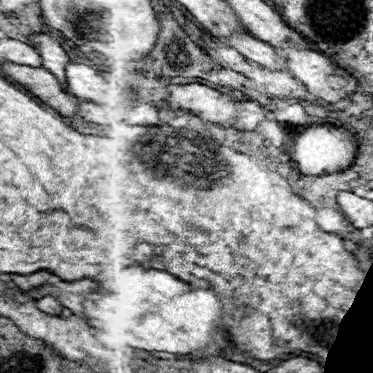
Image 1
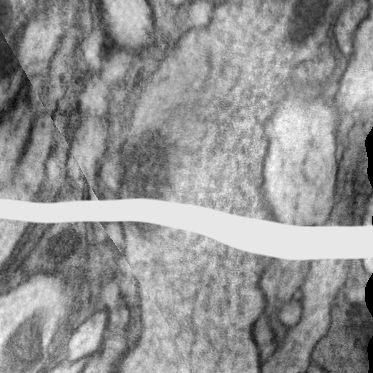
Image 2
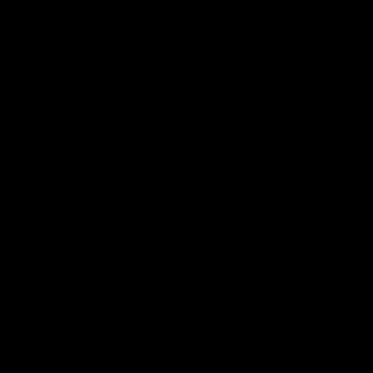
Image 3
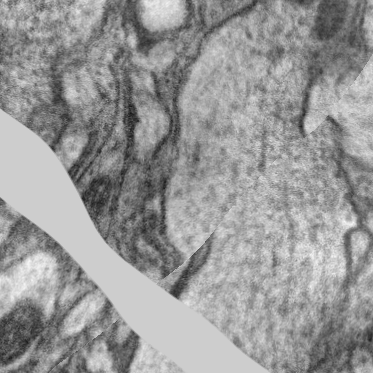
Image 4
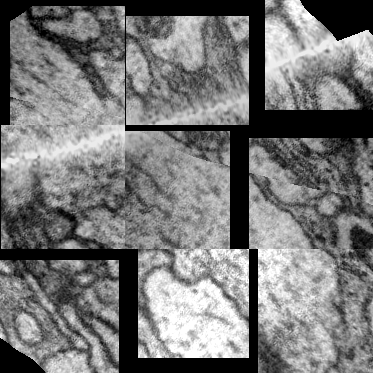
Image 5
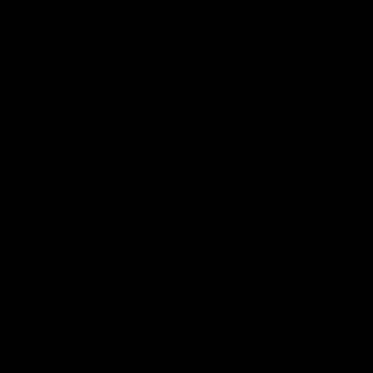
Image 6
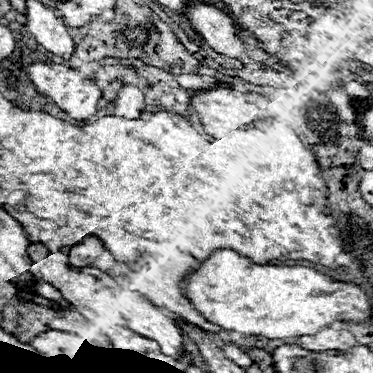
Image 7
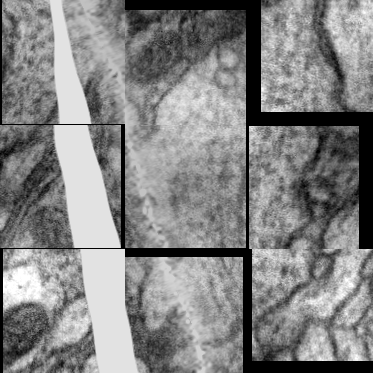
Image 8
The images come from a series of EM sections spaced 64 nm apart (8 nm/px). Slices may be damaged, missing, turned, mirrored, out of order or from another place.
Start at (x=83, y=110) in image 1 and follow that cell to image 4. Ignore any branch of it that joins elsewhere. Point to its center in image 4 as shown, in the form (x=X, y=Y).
(x=146, y=249)

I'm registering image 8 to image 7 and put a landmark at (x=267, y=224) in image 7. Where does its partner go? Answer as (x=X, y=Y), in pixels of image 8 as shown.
(x=291, y=69)

